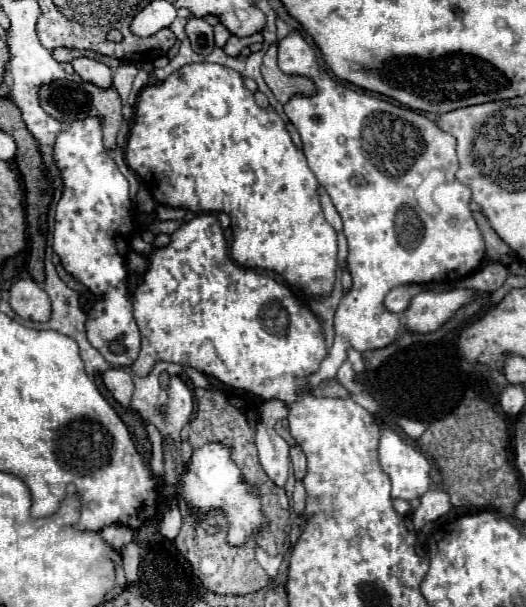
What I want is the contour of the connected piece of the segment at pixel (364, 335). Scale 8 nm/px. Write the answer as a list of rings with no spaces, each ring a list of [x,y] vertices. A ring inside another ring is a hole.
[[[291,32],[279,42],[279,68],[285,74],[301,74],[309,76],[317,84],[317,94],[311,98],[305,96],[293,96],[283,108],[291,124],[297,128],[303,152],[307,156],[309,168],[313,170],[319,184],[327,190],[333,206],[337,208],[341,220],[343,220],[343,234],[349,244],[349,272],[353,276],[353,288],[349,294],[343,296],[337,312],[335,312],[335,340],[329,348],[329,354],[321,362],[319,370],[307,376],[309,388],[315,388],[323,380],[331,380],[339,366],[343,364],[347,350],[355,348],[359,352],[365,350],[377,350],[393,344],[401,330],[401,316],[391,314],[383,308],[385,294],[401,284],[431,284],[431,282],[453,282],[459,278],[469,276],[473,270],[479,268],[483,256],[485,256],[485,242],[481,238],[481,232],[471,216],[469,200],[471,192],[469,188],[461,186],[455,180],[455,172],[459,168],[457,154],[455,154],[455,138],[443,130],[437,128],[433,120],[427,116],[401,108],[397,104],[391,104],[387,100],[375,98],[371,94],[355,92],[341,82],[333,80],[327,72],[323,72],[317,64],[315,50],[305,42],[305,38],[299,32]],[[439,170],[445,176],[445,182],[451,184],[449,196],[439,206],[439,212],[425,212],[417,200],[417,188],[419,184],[433,172]]]

